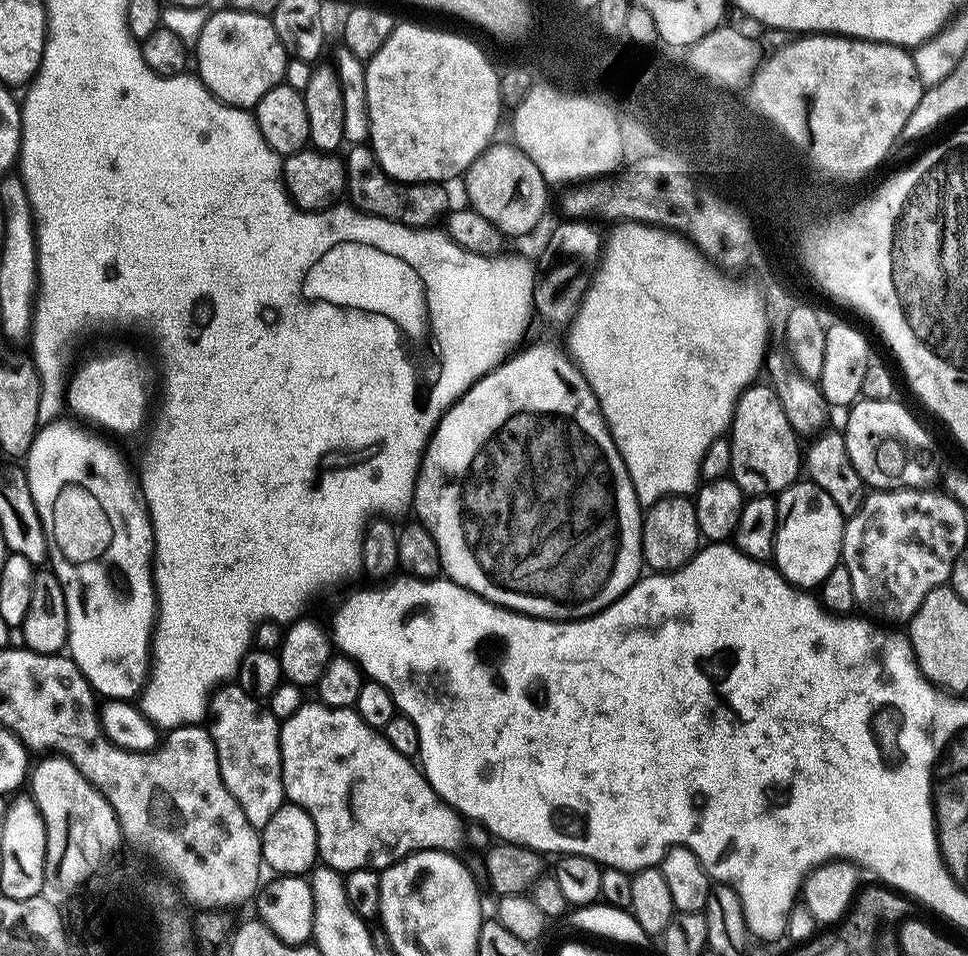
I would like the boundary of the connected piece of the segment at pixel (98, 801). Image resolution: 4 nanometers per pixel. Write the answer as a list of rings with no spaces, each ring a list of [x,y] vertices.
[[[63,754],[45,756],[48,757],[38,761],[36,769],[32,772],[30,795],[44,816],[44,824],[48,827],[49,837],[64,836],[64,853],[60,856],[60,880],[66,887],[72,888],[75,884],[90,879],[95,874],[96,867],[103,862],[104,855],[112,851],[119,838],[122,838],[120,819],[114,814],[107,798],[80,773],[72,759]]]

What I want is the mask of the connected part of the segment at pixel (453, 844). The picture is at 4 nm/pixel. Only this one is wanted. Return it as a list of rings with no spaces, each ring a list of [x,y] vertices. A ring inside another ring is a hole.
[[[305,702],[300,705],[300,709],[294,713],[290,719],[283,721],[280,726],[280,757],[282,758],[282,782],[284,783],[285,797],[291,803],[297,804],[306,814],[310,814],[314,821],[314,830],[318,830],[318,856],[327,867],[333,868],[335,872],[347,874],[359,868],[371,868],[373,870],[383,870],[396,864],[404,856],[409,856],[412,852],[422,852],[425,850],[435,850],[437,852],[455,853],[456,847],[464,840],[464,827],[466,821],[459,812],[441,800],[436,795],[436,791],[425,783],[423,775],[412,776],[412,768],[409,757],[398,754],[394,746],[377,729],[372,728],[366,722],[362,722],[360,715],[356,713],[355,707],[350,708],[327,708],[319,702]]]

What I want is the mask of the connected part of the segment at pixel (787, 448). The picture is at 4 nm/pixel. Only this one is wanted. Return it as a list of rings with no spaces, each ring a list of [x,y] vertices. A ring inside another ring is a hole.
[[[753,382],[736,400],[730,429],[732,441],[731,479],[749,497],[779,494],[797,483],[802,472],[802,444],[790,426],[778,394],[767,383]]]

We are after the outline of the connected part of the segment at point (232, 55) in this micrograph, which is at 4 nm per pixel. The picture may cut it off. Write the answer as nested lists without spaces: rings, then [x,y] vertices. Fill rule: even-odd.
[[[215,12],[209,15],[194,45],[198,78],[223,104],[255,109],[262,94],[284,79],[289,55],[267,15],[254,12]],[[200,71],[200,72],[199,72]]]

